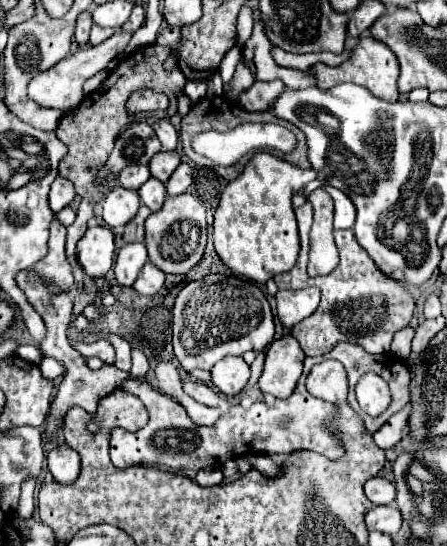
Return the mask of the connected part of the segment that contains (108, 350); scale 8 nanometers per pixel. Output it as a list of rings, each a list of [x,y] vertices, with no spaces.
[[[69,339],[69,342],[74,349],[82,353],[85,357],[98,357],[109,365],[114,363],[115,351],[113,346],[105,339],[101,339],[92,344],[85,344],[83,341],[72,339]]]

